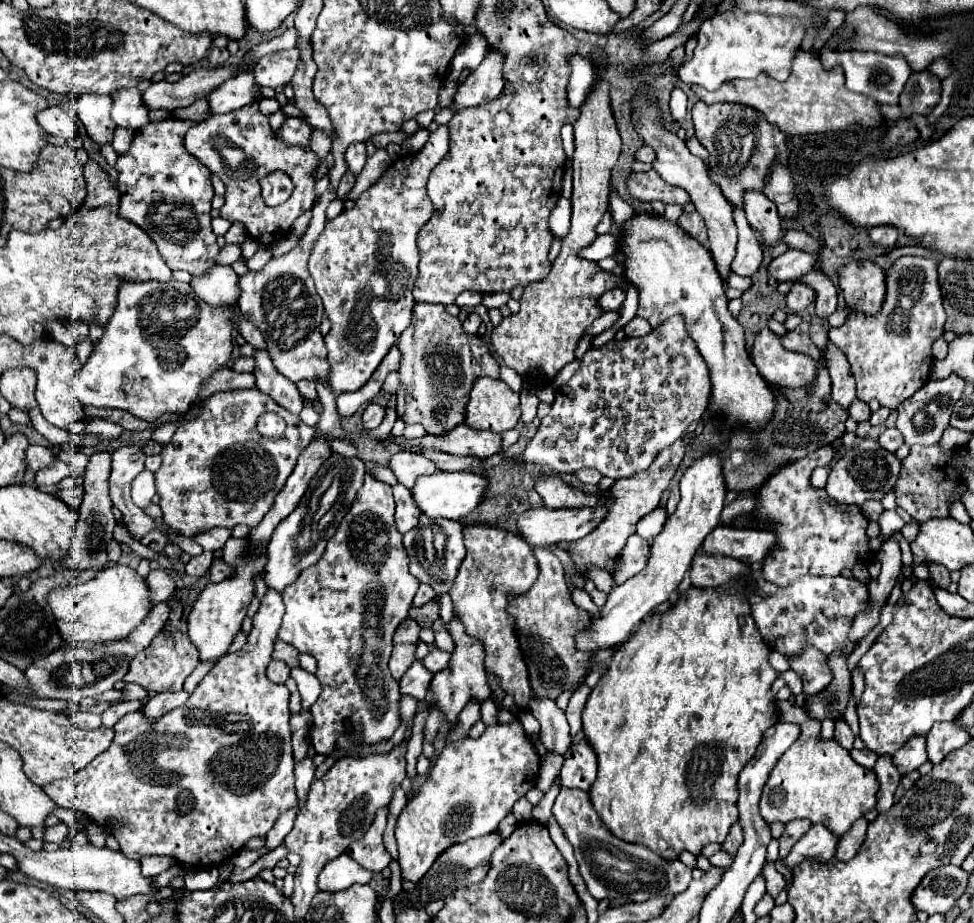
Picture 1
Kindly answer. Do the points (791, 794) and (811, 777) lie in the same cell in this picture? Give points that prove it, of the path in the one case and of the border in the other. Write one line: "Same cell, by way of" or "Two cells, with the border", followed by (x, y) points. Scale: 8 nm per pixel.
Same cell, by way of (793, 798)

